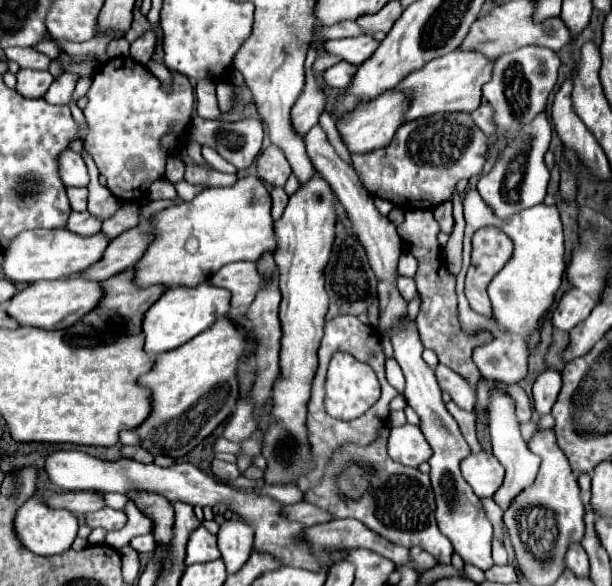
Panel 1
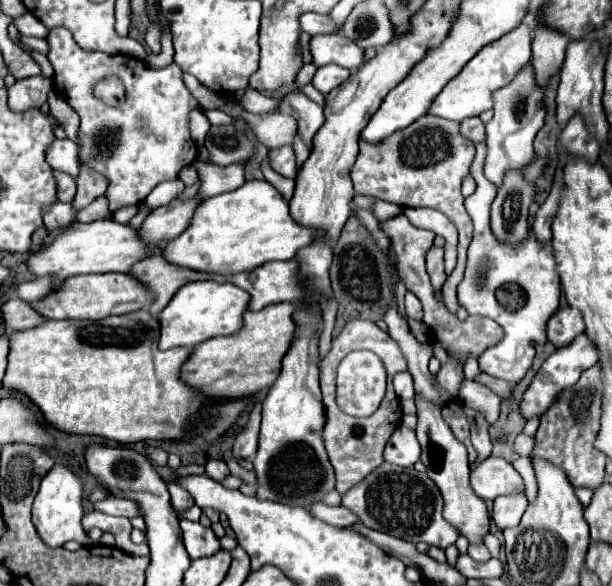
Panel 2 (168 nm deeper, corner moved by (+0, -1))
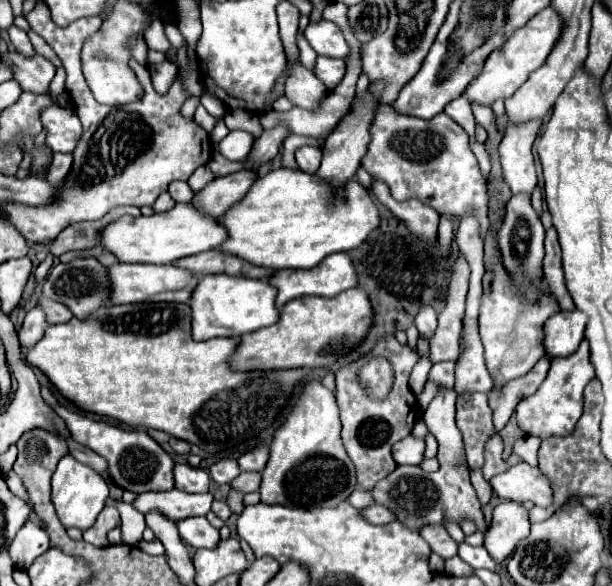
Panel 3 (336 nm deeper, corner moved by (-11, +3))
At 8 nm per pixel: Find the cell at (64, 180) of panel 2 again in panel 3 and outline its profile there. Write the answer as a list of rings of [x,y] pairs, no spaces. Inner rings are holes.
[[[54,153],[54,159],[52,159],[52,165],[50,165],[50,171],[46,175],[46,181],[50,181],[52,185],[56,187],[62,187],[66,177],[68,177],[68,171],[72,167],[72,155],[66,155],[66,153]]]

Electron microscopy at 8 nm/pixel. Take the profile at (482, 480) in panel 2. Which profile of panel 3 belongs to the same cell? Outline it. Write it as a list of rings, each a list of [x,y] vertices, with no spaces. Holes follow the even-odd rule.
[[[518,463],[508,467],[504,473],[494,475],[490,485],[502,499],[520,503],[532,501],[540,507],[548,507],[552,503],[552,489],[548,487],[548,479],[540,473],[538,467],[530,467],[528,463]]]

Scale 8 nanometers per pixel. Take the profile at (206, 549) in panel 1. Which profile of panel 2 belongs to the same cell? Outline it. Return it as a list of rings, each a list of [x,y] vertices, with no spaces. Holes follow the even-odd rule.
[[[179,521],[179,527],[183,535],[183,545],[191,559],[209,557],[221,549],[211,527],[203,527],[201,523],[193,523],[193,521]]]

